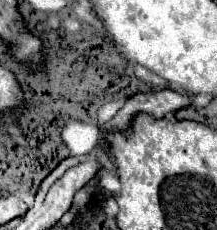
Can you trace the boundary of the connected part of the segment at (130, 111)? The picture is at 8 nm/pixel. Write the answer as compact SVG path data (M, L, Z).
M165 88L159 92L147 92L147 94L135 94L131 96L125 106L117 112L117 116L105 124L105 130L125 130L129 126L129 120L137 114L137 112L145 112L151 114L155 118L161 118L169 112L177 112L181 108L187 108L191 104L193 96L191 94L181 94L177 90Z

